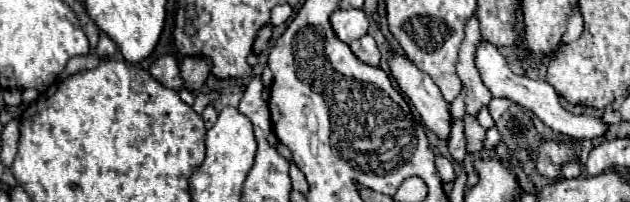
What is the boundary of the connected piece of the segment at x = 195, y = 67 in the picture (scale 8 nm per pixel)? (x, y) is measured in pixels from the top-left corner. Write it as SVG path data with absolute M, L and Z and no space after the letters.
M186 55L186 57L182 59L180 69L182 69L182 77L184 77L184 81L186 81L184 87L190 89L190 91L198 91L198 89L206 83L206 79L208 79L208 75L210 75L212 61L210 61L208 57Z

